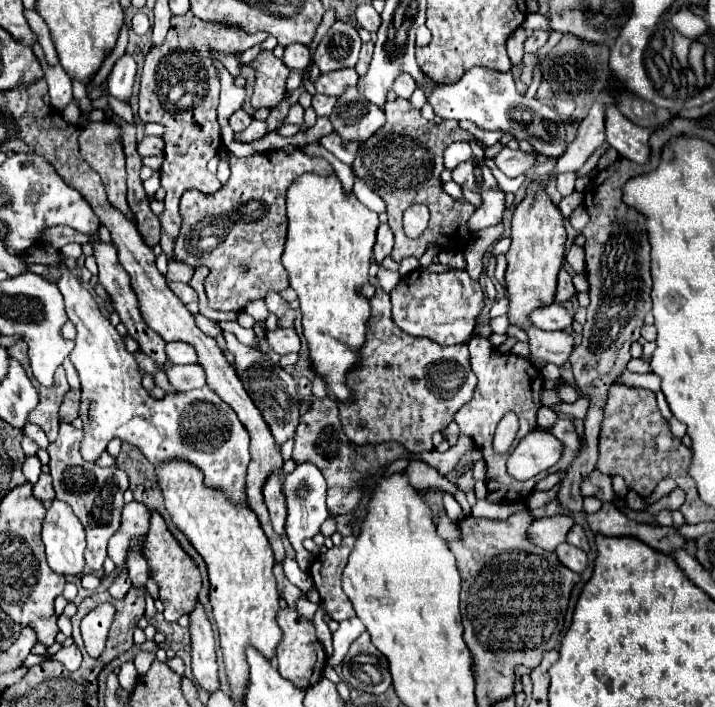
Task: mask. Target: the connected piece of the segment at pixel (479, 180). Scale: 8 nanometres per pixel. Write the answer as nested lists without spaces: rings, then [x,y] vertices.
[[[474,154],[470,160],[460,162],[454,170],[452,170],[452,180],[456,184],[460,184],[462,188],[470,188],[472,192],[480,192],[486,188],[494,188],[496,186],[496,178],[492,176],[490,168],[484,164],[484,156],[482,154]]]

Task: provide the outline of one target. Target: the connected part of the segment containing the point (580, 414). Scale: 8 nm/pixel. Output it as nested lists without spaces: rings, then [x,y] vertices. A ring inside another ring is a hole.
[[[580,396],[574,404],[554,404],[552,408],[556,414],[566,414],[566,416],[574,416],[574,418],[580,418],[584,420],[586,414],[588,414],[588,398],[586,396]]]

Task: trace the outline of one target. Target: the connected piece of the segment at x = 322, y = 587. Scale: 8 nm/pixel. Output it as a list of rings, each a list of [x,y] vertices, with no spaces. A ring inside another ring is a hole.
[[[346,536],[340,546],[330,548],[326,554],[318,556],[314,566],[310,568],[314,588],[320,594],[320,602],[324,608],[324,614],[328,614],[332,620],[340,622],[354,616],[352,602],[342,590],[342,570],[348,562],[348,556],[354,548],[356,536]]]

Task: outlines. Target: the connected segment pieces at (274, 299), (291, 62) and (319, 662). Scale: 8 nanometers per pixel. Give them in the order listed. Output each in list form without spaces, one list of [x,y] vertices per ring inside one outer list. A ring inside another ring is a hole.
[[[269,292],[264,299],[264,302],[269,309],[269,312],[276,315],[278,319],[281,318],[289,309],[295,307],[298,309],[300,307],[298,300],[291,303],[286,303],[284,302],[283,298],[276,292]]]
[[[290,44],[286,50],[284,50],[284,64],[290,68],[290,70],[296,70],[296,72],[304,72],[310,64],[310,50],[308,46],[304,44]]]
[[[284,608],[278,612],[278,624],[284,632],[284,640],[278,646],[276,652],[276,662],[278,662],[278,672],[290,680],[294,686],[306,690],[310,686],[314,686],[320,678],[322,678],[322,670],[326,666],[326,654],[322,644],[316,638],[316,630],[312,626],[312,622],[308,622],[306,618],[302,618],[296,610],[292,608]]]

